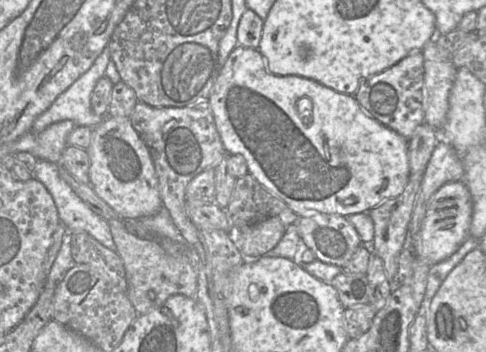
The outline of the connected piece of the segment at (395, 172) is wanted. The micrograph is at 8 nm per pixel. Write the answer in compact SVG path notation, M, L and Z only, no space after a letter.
M238 44L222 65L209 95L216 129L227 154L242 155L251 174L268 192L282 200L299 217L319 213L339 214L348 217L352 214L368 212L385 200L399 196L410 178L408 140L394 130L382 125L361 108L354 95L339 93L312 79L301 76L277 76L269 72L264 57L254 48Z

